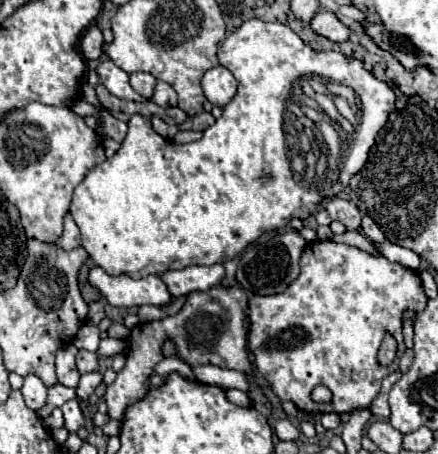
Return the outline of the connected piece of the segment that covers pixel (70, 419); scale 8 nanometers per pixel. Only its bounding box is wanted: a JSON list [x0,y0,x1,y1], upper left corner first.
[61,398,85,432]

